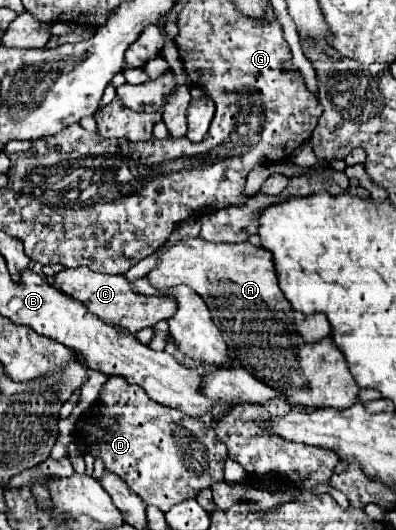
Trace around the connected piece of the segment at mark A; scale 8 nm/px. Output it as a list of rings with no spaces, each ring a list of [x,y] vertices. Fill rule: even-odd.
[[[189,236],[177,244],[161,244],[155,256],[159,264],[147,274],[151,286],[159,290],[169,290],[179,284],[193,288],[207,302],[235,360],[293,404],[329,404],[343,410],[349,404],[379,398],[379,392],[357,386],[343,352],[339,352],[329,338],[309,344],[295,334],[289,320],[291,308],[279,290],[269,250],[253,244],[223,244]]]

